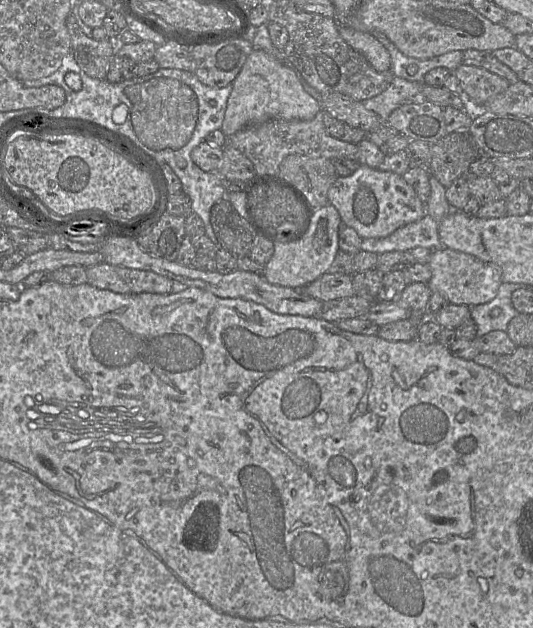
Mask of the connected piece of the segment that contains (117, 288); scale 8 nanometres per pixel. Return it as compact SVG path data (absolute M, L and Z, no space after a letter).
M101 262L86 267L87 283L122 294L168 294L173 280L147 270L131 269Z

